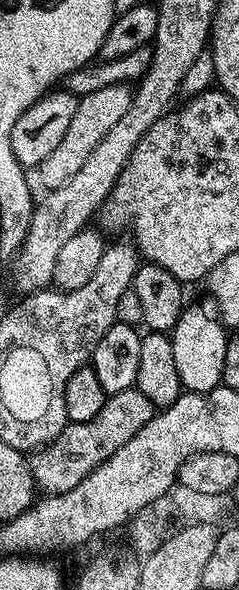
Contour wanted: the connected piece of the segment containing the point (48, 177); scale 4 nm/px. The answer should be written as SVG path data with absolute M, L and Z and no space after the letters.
M114 85L101 87L101 91L93 91L79 98L77 115L73 115L69 131L65 131L61 143L57 143L57 148L37 167L39 181L44 190L56 189L61 187L61 183L69 183L69 179L73 179L73 175L81 171L81 166L85 164L85 159L89 159L89 155L93 155L97 143L101 143L101 139L105 139L110 129L121 120L121 115L129 111L131 94L132 90L127 85Z

